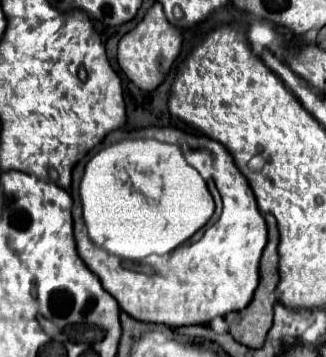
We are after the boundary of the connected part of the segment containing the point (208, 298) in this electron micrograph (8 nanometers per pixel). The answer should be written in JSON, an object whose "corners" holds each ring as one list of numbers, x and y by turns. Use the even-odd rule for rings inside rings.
{"corners":[[223,146,221,162,215,162,213,156,211,168,211,176,223,200,219,220,205,228,201,240,183,244,175,250,175,254,167,254,163,266,155,268,155,274,139,274,125,268,119,260,109,260,109,254,99,250,99,246,87,238,87,232,83,232,83,218,79,210,73,210,73,234,81,260,97,274,103,288,131,318,167,324,173,328,207,324,211,318,241,310,247,302,251,302,251,294,259,282,259,258,267,244,267,226,245,176,239,172,231,154]]}

